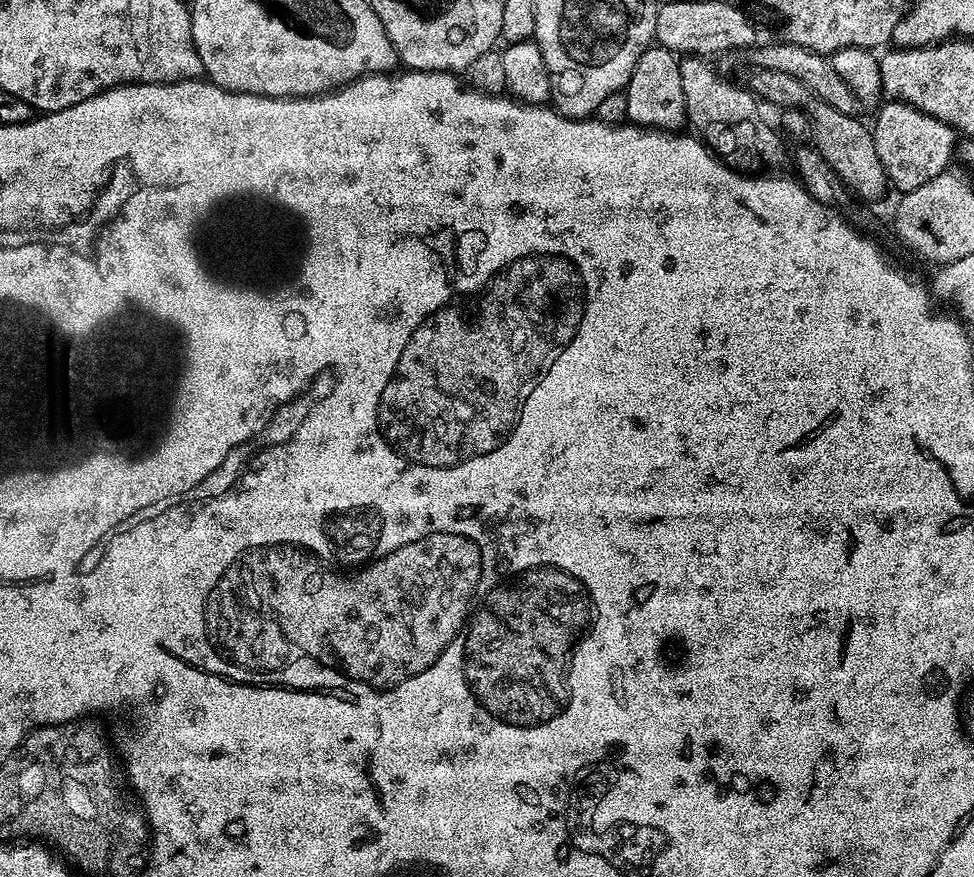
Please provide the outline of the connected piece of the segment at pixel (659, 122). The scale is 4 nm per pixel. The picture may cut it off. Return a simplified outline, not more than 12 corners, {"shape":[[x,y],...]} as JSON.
{"shape":[[659,46],[630,74],[628,120],[680,130],[687,121],[680,60]]}

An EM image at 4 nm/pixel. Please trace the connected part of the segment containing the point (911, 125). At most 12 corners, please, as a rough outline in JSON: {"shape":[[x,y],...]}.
{"shape":[[887,101],[871,127],[899,193],[949,169],[956,130]]}

